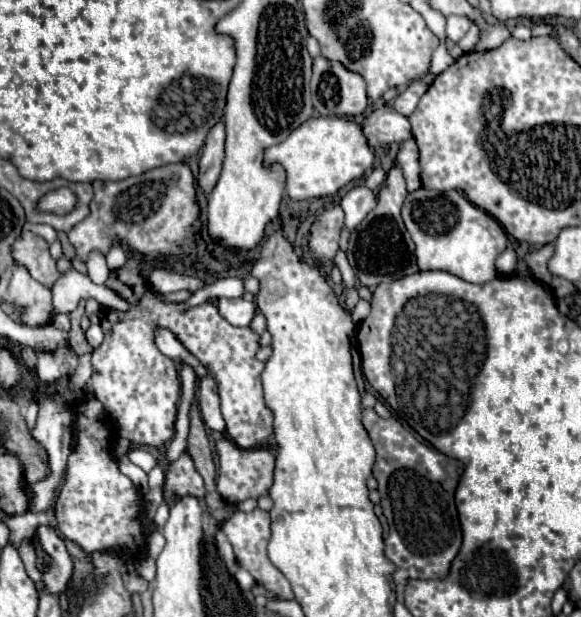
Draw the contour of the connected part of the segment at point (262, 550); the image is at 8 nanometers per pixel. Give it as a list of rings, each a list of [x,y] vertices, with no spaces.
[[[257,507],[257,509],[249,511],[249,513],[245,513],[245,511],[235,511],[227,521],[223,521],[221,529],[225,531],[229,543],[233,545],[237,563],[239,563],[243,569],[247,569],[247,571],[253,575],[253,579],[255,579],[257,583],[261,583],[261,585],[263,585],[269,593],[273,593],[277,599],[293,601],[295,595],[293,595],[293,591],[291,591],[289,581],[281,575],[281,571],[279,571],[279,569],[269,561],[269,557],[267,557],[267,541],[269,541],[269,535],[271,535],[271,533],[269,533],[269,523],[271,523],[271,521],[269,521],[269,513]]]

